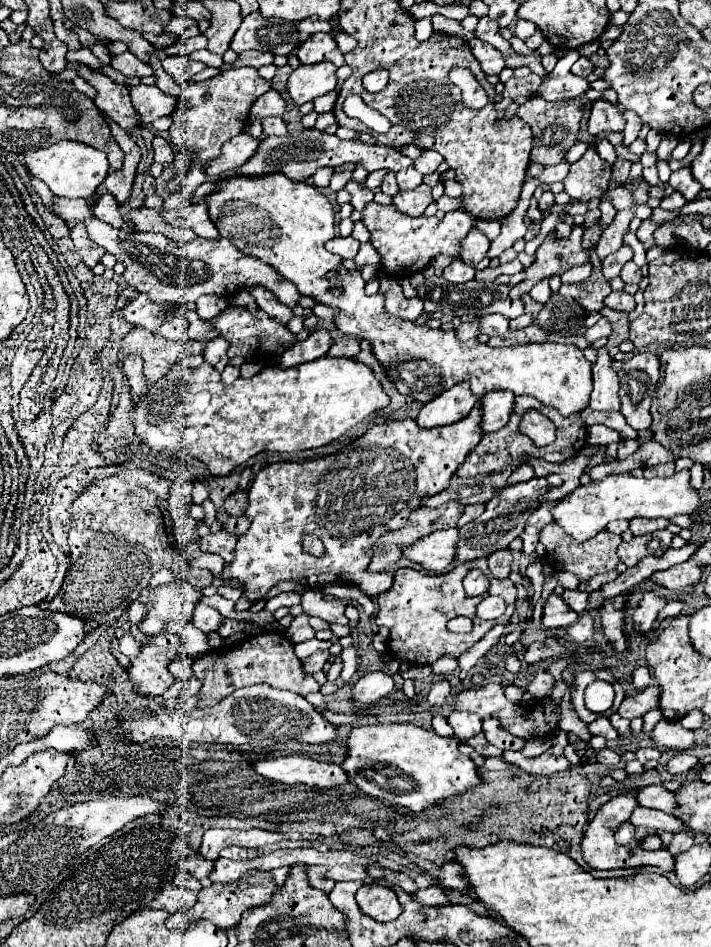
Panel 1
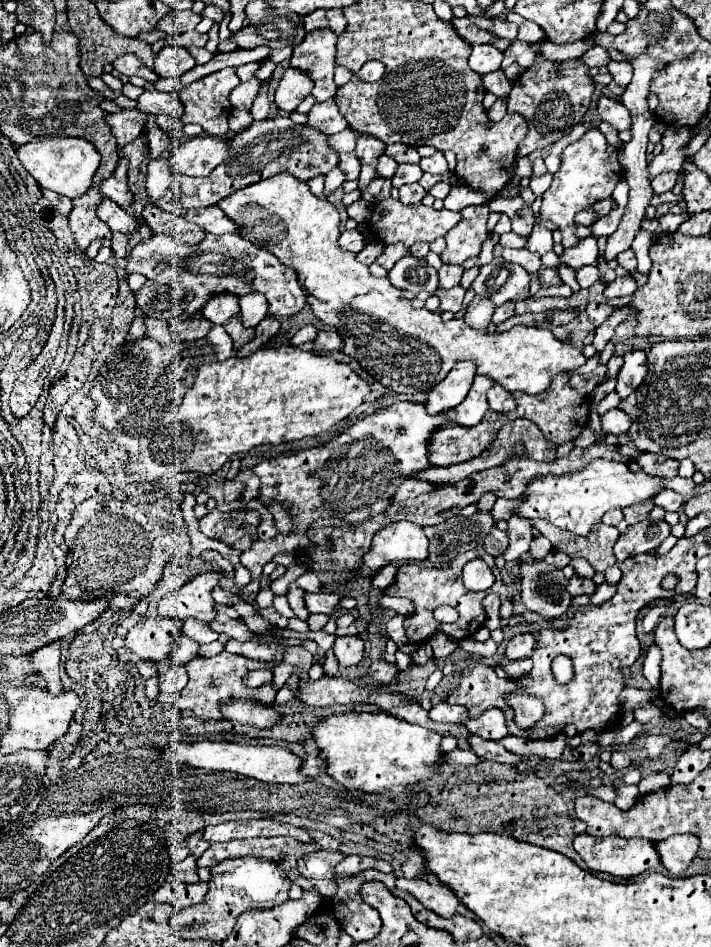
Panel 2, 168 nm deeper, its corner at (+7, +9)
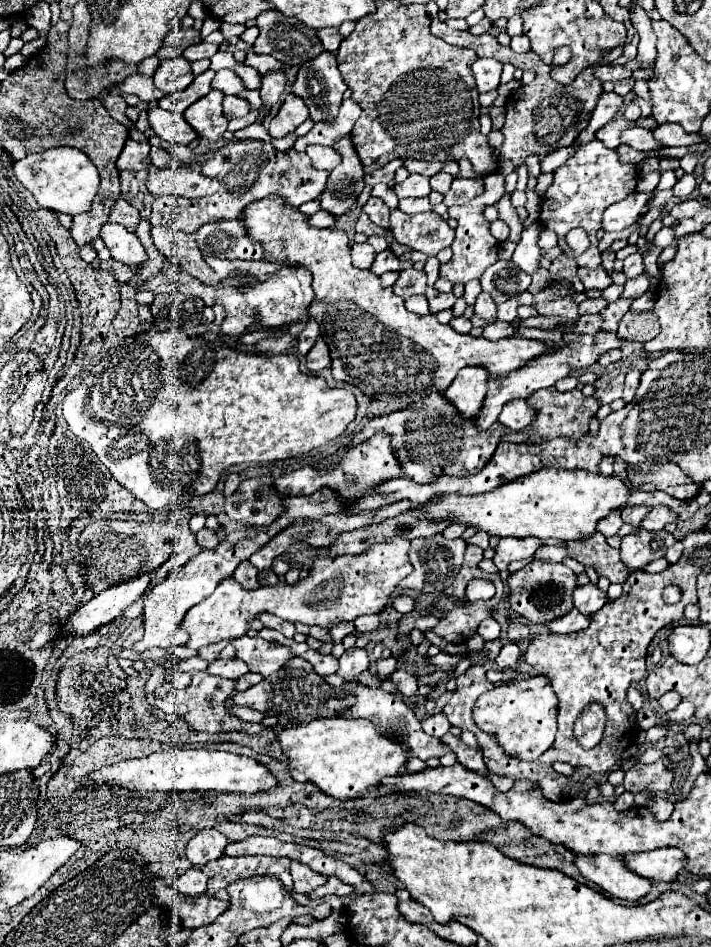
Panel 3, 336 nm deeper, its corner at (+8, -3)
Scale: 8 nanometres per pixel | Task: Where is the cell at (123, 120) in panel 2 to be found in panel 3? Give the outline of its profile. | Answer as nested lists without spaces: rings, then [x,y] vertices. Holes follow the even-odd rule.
[[[128,139],[120,157],[118,157],[118,169],[148,169],[150,167],[150,141],[134,141]]]

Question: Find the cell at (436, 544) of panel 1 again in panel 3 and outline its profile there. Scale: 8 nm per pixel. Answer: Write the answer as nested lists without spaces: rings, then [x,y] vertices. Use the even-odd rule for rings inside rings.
[[[394,537],[392,541],[376,543],[368,547],[362,555],[340,555],[336,559],[316,557],[314,569],[306,581],[298,581],[296,585],[278,583],[274,587],[262,585],[254,591],[242,589],[234,577],[222,581],[216,591],[206,597],[202,603],[188,609],[186,619],[182,621],[182,629],[188,633],[188,645],[200,649],[210,643],[218,643],[222,639],[242,637],[248,631],[248,621],[254,619],[260,611],[270,611],[280,619],[290,623],[306,623],[332,627],[340,621],[354,621],[358,615],[378,613],[388,605],[394,587],[412,573],[412,563],[408,561],[410,541],[402,537]]]

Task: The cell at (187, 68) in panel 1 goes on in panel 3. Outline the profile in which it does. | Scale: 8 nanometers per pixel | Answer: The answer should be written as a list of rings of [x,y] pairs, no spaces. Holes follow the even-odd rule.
[[[178,55],[174,59],[166,59],[160,63],[158,71],[154,73],[154,85],[164,93],[176,93],[186,89],[194,81],[190,63]]]

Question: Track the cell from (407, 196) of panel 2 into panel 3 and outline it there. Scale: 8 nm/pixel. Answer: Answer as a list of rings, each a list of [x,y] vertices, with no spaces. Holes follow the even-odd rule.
[[[420,197],[420,199],[400,199],[398,209],[404,211],[404,213],[424,213],[424,211],[430,211],[430,203],[428,203],[428,197]]]

